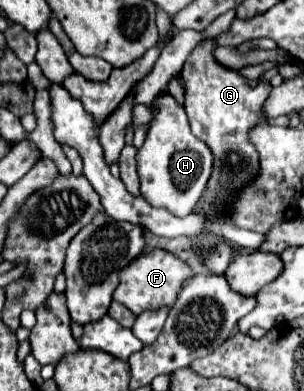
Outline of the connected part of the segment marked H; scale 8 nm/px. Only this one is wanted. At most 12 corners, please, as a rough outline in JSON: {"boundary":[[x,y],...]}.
{"boundary":[[156,95],[136,153],[140,193],[184,217],[214,155],[184,107]]}

